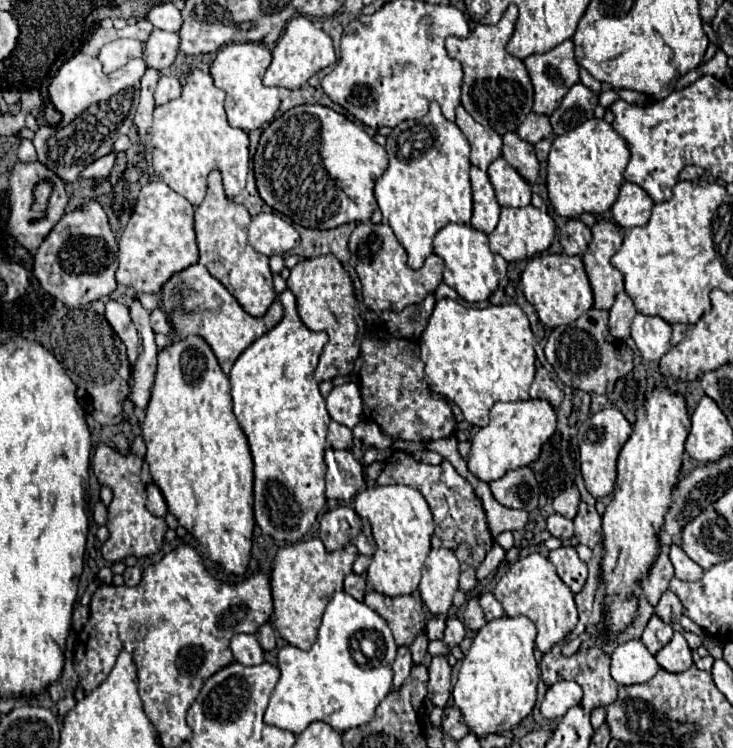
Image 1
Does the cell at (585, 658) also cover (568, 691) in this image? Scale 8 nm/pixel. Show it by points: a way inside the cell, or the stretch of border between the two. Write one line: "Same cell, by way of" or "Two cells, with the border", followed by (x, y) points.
Two cells, with the border (550, 685), (556, 684), (557, 682), (561, 682), (564, 679), (568, 681), (577, 682), (579, 686), (581, 686), (583, 691), (581, 704)

